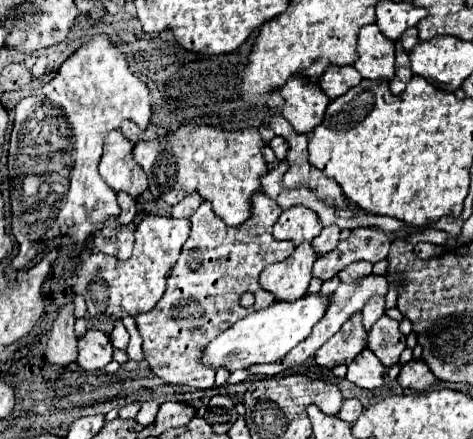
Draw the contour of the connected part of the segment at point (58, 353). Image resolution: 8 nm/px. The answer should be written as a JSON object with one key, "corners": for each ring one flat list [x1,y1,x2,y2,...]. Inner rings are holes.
{"corners":[[68,302,52,324,46,358,52,364,66,366,76,362,76,334,74,334,74,304]]}

